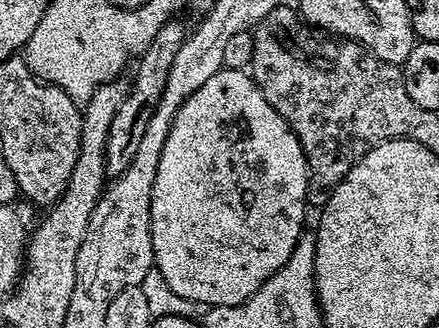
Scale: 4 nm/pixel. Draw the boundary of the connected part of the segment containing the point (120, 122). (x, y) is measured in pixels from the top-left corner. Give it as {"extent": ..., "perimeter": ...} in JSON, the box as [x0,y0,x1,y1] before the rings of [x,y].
{"extent":[105,20,188,180],"perimeter":[[[179,20],[166,22],[161,32],[153,36],[147,49],[138,55],[139,67],[135,70],[135,79],[132,80],[131,86],[129,82],[126,87],[121,108],[117,108],[113,116],[113,124],[109,124],[109,136],[105,144],[105,168],[108,179],[114,180],[132,163],[133,156],[136,155],[137,147],[144,136],[145,128],[149,125],[149,118],[153,116],[157,103],[161,101],[161,92],[165,92],[165,80],[169,76],[169,68],[173,68],[177,48],[181,48],[188,33],[188,27],[183,27]]]}

